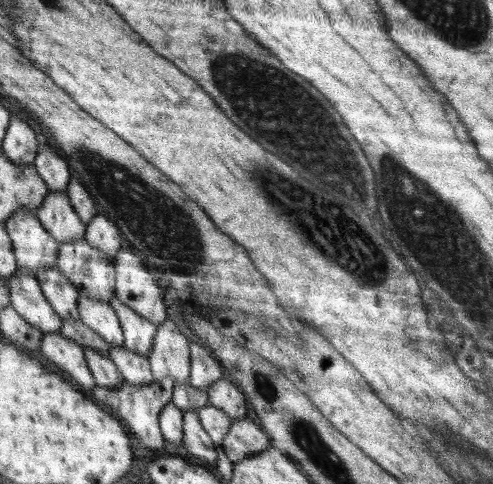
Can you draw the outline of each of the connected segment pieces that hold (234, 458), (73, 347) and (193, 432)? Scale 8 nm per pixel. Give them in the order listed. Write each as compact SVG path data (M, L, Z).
M244 416L238 422L231 422L221 446L231 462L240 462L270 448L271 442L260 426Z
M61 332L44 334L40 342L40 352L52 362L70 382L76 382L82 391L92 395L97 386L85 360L84 350L75 342L66 340Z
M186 410L183 412L182 433L184 433L182 436L184 454L202 465L205 462L210 466L216 465L216 460L218 460L216 445L210 435L202 428L196 411Z

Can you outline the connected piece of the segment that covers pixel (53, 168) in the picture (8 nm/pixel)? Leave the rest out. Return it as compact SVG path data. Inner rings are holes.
M49 144L48 149L37 152L35 172L42 178L49 192L67 192L66 186L70 183L69 166L64 158Z

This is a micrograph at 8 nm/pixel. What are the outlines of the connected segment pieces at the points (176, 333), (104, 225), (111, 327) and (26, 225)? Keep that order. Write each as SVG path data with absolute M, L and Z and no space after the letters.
M169 318L156 328L154 344L147 358L153 382L160 382L164 378L172 378L178 384L189 382L189 340L182 333L176 322Z
M96 214L88 224L86 240L97 252L102 252L113 260L121 250L121 238L118 227L102 214Z
M79 294L78 314L79 320L82 320L88 328L92 328L104 342L108 342L110 348L123 346L124 331L114 308L108 302Z
M18 210L4 222L9 230L17 266L36 275L40 270L52 268L57 264L60 246L56 238L46 232L45 225L39 220L37 212Z

